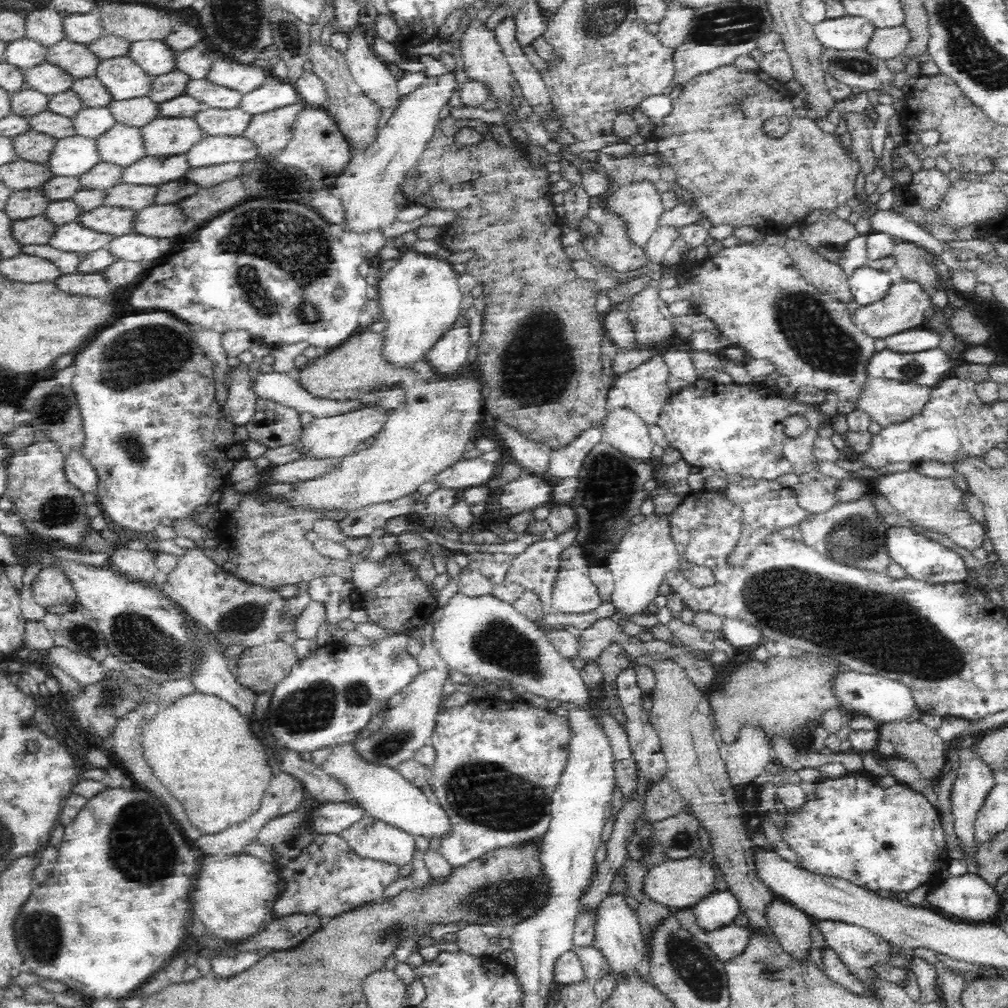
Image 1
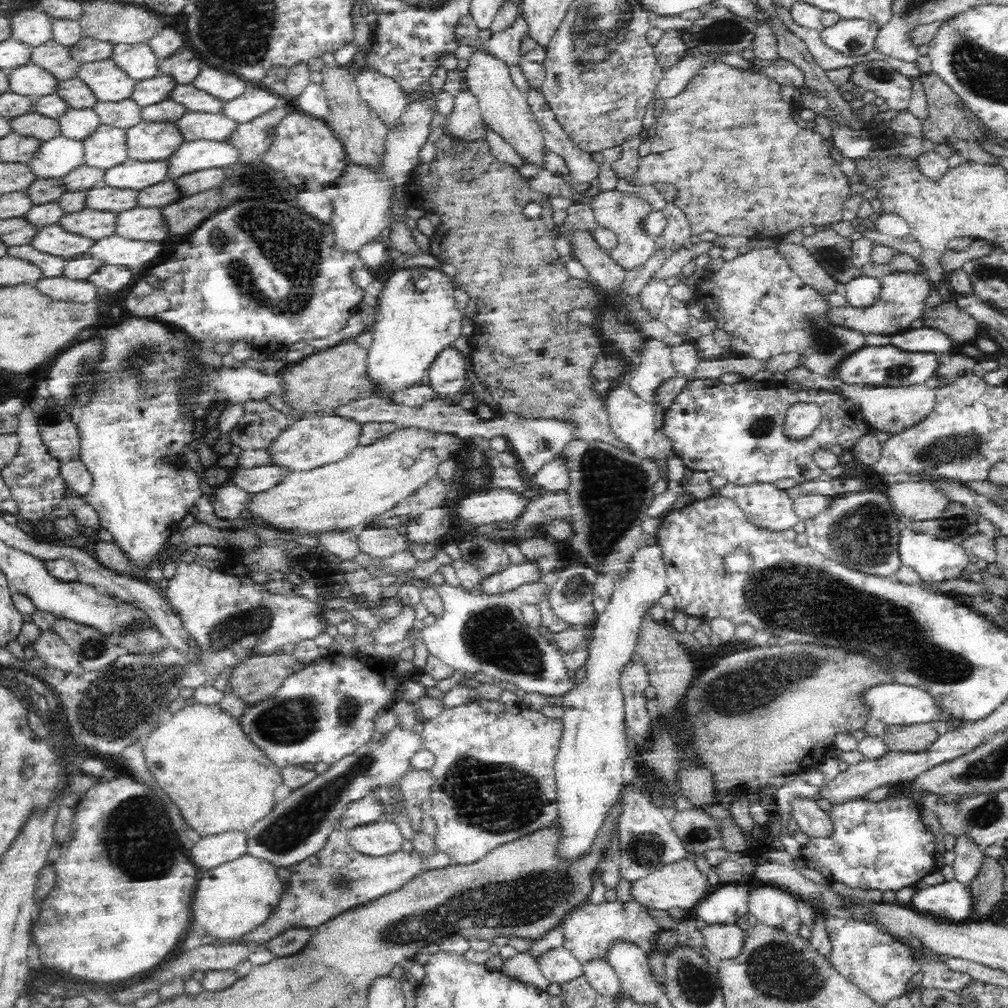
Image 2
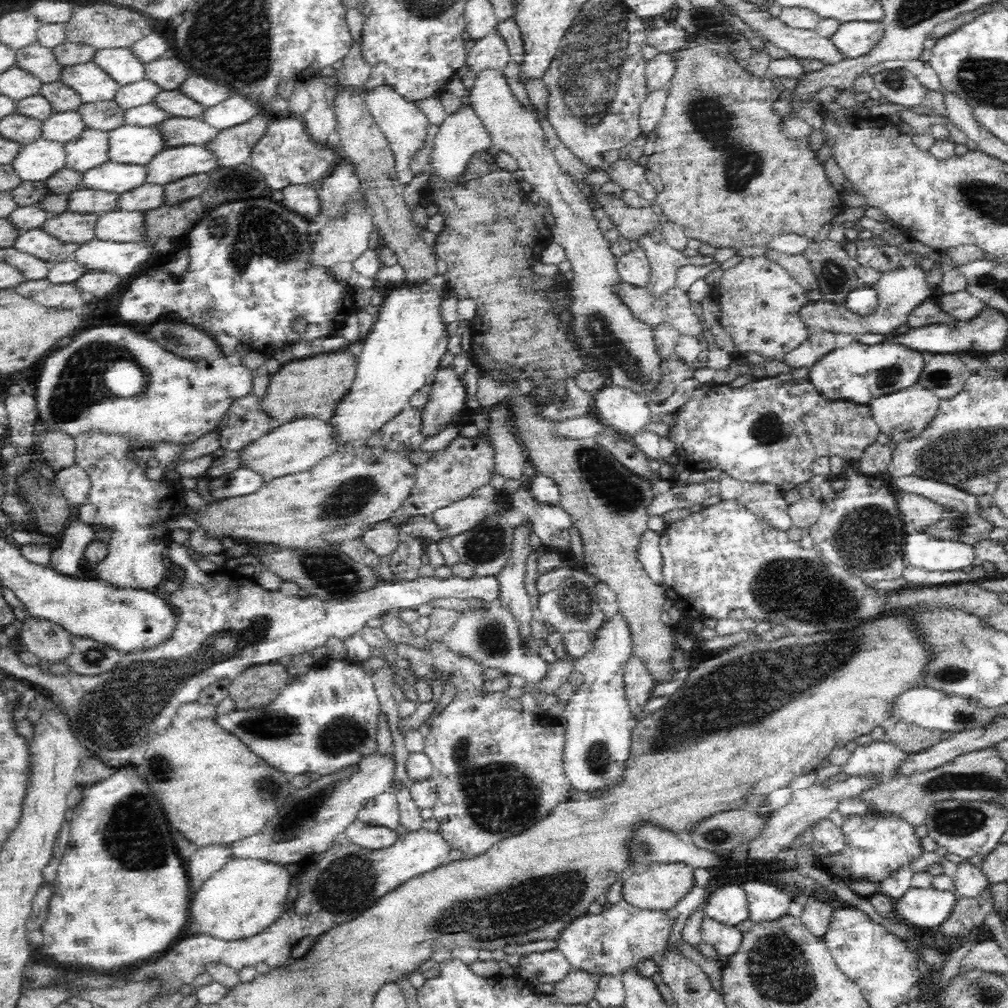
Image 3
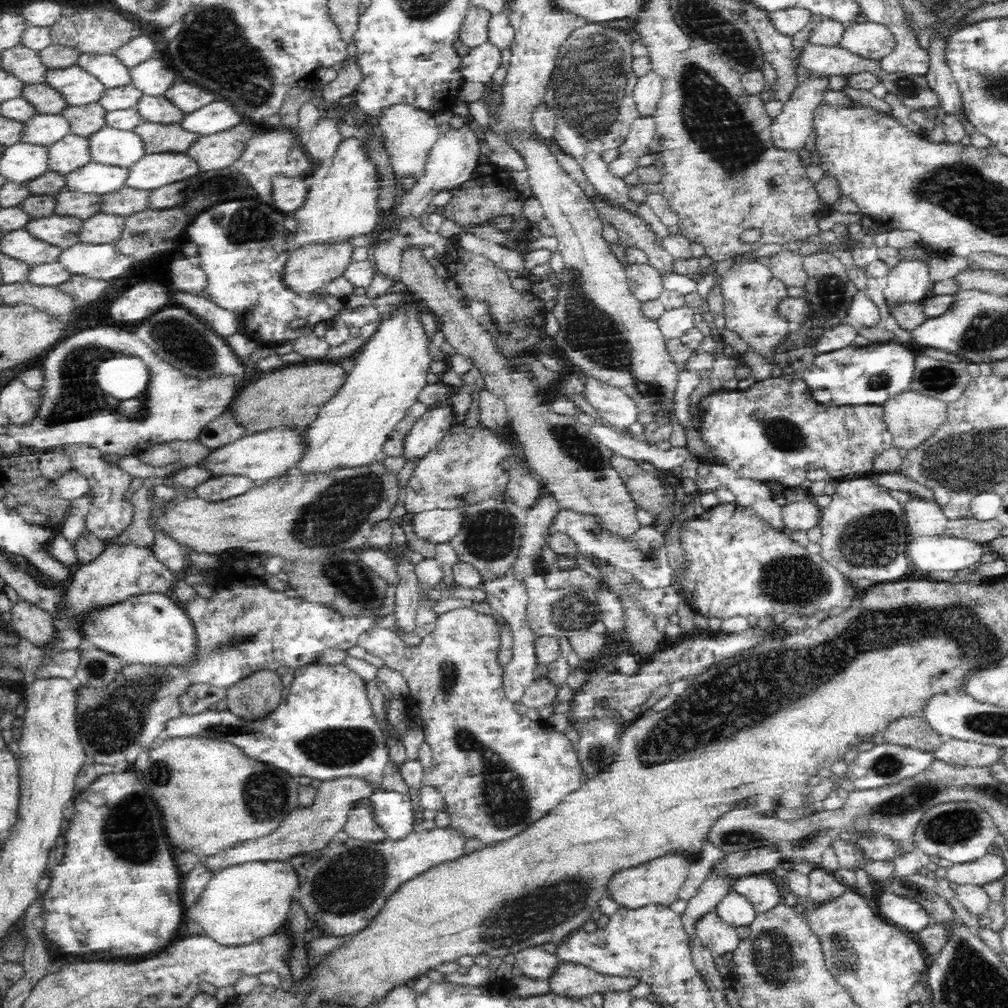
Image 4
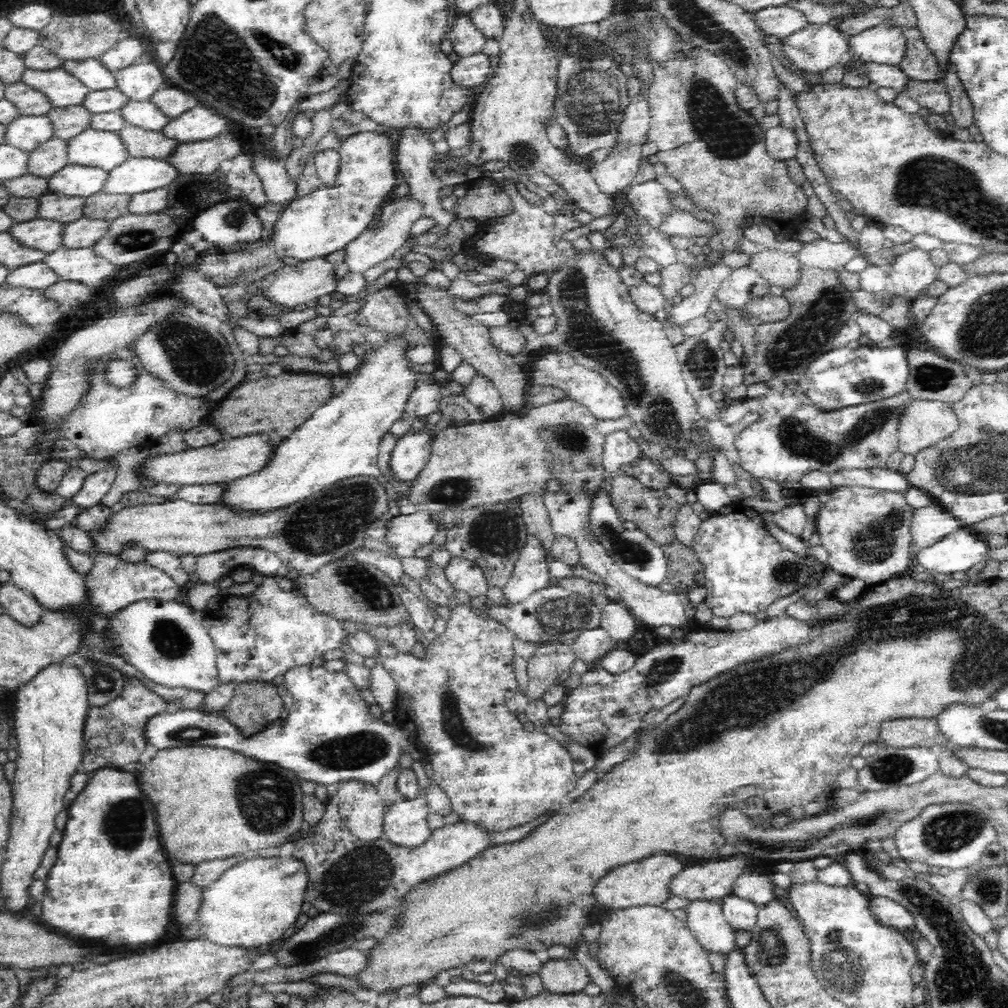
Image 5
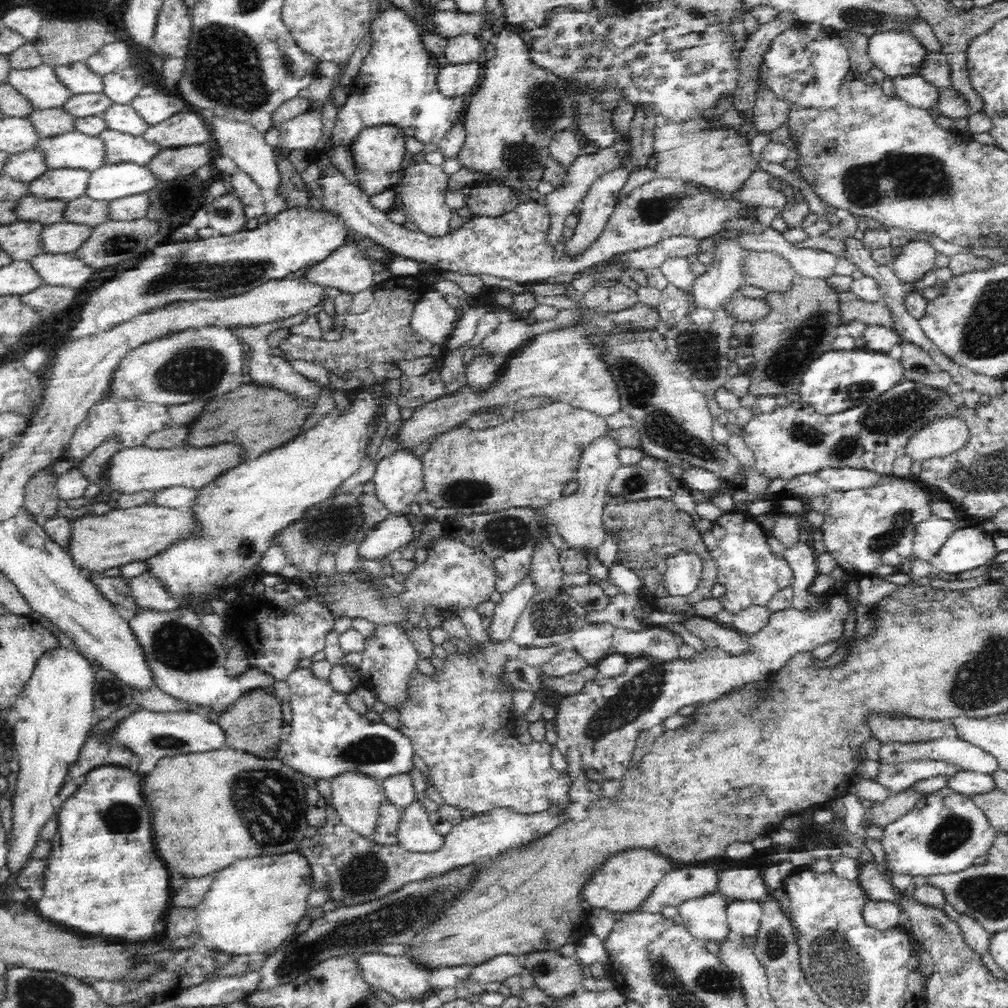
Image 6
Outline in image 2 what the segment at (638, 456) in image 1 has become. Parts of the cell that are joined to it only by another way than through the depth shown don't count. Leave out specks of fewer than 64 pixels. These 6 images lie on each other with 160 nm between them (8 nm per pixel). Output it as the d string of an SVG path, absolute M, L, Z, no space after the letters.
M624 385L610 388L606 396L606 408L611 431L624 447L628 447L636 456L645 459L656 456L658 450L654 434L657 426L654 424L653 408L647 402L640 400L638 395Z

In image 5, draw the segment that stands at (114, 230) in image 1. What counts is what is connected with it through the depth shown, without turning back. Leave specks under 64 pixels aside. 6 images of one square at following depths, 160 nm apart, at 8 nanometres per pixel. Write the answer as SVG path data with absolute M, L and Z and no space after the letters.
M38 217L26 222L17 222L9 231L20 243L51 253L64 247L64 228L66 223Z

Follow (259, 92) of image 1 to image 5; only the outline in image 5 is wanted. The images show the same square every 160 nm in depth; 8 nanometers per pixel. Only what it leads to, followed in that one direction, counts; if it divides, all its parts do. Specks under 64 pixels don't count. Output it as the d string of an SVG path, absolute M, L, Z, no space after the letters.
M200 104L172 119L161 132L179 143L210 140L227 133L228 122L229 118L218 113L216 109Z

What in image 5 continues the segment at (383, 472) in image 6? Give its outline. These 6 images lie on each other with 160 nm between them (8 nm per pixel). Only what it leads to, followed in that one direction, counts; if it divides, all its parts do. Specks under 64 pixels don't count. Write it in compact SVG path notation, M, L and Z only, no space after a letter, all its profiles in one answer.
M424 430L407 432L399 438L391 452L390 470L402 482L414 482L426 466L434 442L434 434Z

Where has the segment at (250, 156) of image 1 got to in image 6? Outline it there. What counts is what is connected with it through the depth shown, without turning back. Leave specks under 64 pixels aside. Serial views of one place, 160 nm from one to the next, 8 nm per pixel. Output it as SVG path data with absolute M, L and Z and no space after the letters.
M134 162L108 163L92 172L86 195L98 200L113 201L149 192L160 181L160 177L146 165Z

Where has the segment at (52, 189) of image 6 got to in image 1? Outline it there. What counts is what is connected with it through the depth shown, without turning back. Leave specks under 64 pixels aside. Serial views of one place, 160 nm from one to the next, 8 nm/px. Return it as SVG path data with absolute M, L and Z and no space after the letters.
M188 153L170 156L146 155L136 164L124 167L122 182L150 186L166 184L184 177L192 167Z

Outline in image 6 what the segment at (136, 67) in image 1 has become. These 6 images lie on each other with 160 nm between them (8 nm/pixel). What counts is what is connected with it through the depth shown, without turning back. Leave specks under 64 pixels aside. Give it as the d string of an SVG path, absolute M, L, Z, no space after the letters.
M46 64L31 70L13 70L7 83L28 97L37 109L60 108L74 96L56 75L55 68Z

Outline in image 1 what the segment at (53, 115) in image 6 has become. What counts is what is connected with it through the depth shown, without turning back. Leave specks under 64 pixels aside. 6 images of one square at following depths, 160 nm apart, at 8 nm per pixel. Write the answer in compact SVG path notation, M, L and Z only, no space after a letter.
M148 95L130 100L112 100L108 104L116 122L134 128L144 128L156 118L160 118L160 103L152 100Z

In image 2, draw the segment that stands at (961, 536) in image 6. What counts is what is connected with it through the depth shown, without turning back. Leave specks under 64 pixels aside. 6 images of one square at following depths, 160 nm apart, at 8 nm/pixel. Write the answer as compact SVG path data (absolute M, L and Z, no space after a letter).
M902 526L900 532L898 553L901 564L913 568L921 580L926 582L958 580L962 576L962 572L966 570L970 557L961 544L940 539L930 534L916 534L916 532L905 526Z

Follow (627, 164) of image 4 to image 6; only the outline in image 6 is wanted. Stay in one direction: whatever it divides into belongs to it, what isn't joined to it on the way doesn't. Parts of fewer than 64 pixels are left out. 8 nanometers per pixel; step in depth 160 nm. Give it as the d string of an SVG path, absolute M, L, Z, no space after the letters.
M618 167L594 180L579 204L579 221L574 234L564 243L566 253L581 253L600 236L619 200L618 192L628 182L628 178L630 170Z

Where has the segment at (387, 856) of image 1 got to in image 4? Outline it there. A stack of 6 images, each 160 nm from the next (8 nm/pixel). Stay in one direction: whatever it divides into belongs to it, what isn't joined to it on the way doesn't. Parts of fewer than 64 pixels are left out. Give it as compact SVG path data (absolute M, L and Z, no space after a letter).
M369 798L362 800L362 803L356 804L356 808L350 815L344 825L343 831L354 840L364 842L382 842L388 839L386 831L376 824L375 819L371 815L371 806Z

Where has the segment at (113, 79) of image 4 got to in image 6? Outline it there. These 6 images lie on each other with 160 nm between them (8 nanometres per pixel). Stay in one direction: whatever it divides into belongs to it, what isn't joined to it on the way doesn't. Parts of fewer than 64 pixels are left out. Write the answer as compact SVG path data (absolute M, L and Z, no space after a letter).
M86 62L58 66L55 72L74 94L97 93L104 90L103 77L93 72Z

